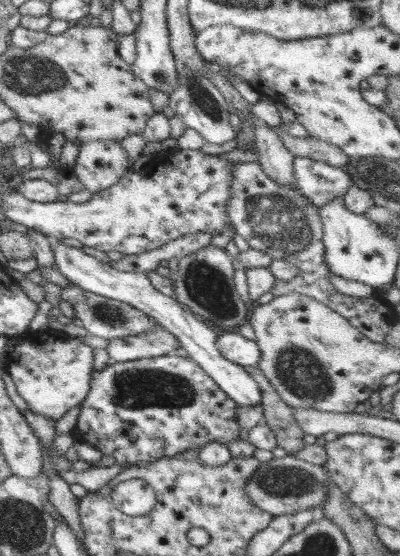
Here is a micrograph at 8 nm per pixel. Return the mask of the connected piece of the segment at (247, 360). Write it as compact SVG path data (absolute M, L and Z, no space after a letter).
M219 332L216 340L218 351L230 361L243 367L258 366L262 357L255 340L242 338L235 332Z

